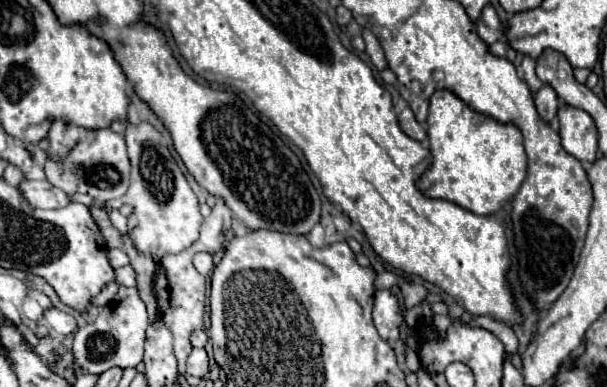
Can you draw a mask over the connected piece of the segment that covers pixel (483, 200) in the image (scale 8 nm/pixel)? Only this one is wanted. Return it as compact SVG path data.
M438 89L430 97L430 113L426 119L428 125L428 145L432 151L432 167L420 177L418 189L432 199L446 199L450 203L456 203L476 215L492 215L508 199L512 199L522 181L526 179L526 151L522 145L522 133L514 123L500 123L484 113L478 113L470 109L458 95L454 95L450 89Z

